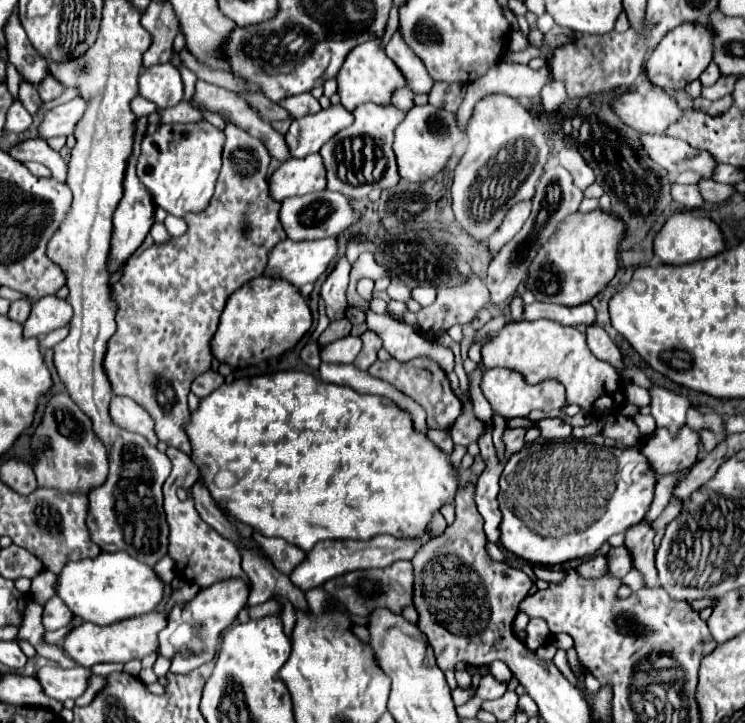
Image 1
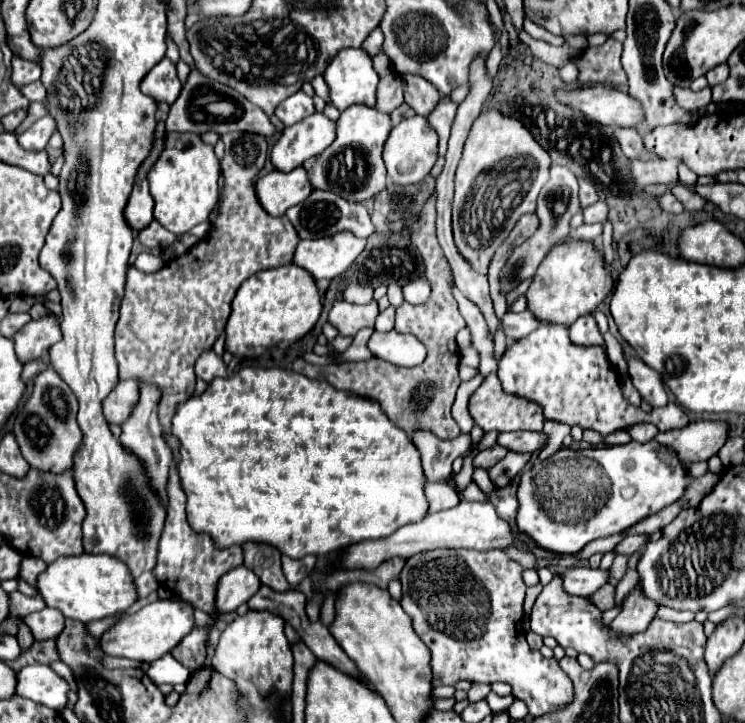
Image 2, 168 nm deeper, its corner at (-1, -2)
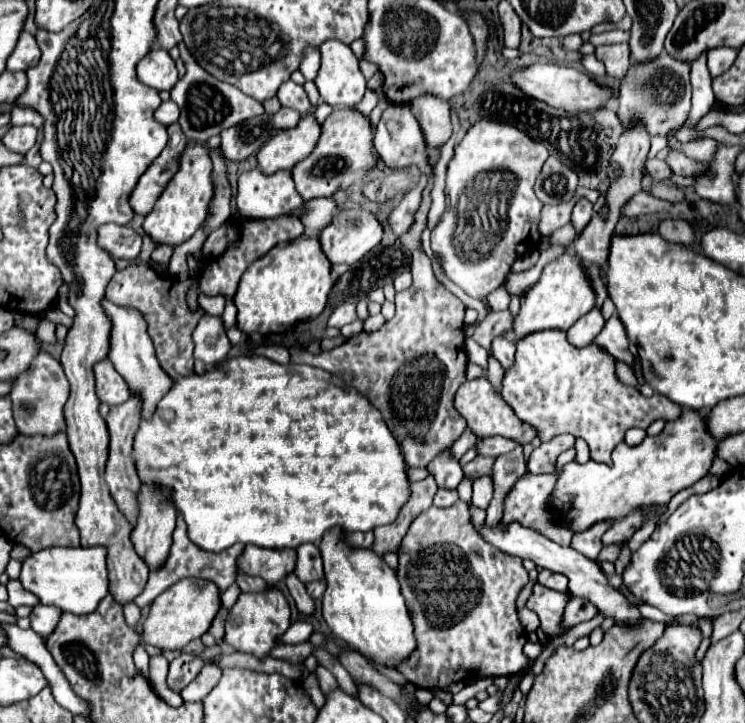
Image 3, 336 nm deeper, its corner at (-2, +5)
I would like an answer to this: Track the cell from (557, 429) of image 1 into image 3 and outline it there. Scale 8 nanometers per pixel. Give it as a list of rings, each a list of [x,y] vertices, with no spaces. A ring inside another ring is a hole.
[[[488,437],[488,439],[478,441],[478,445],[476,445],[478,455],[482,455],[482,457],[500,457],[500,455],[510,453],[514,447],[516,447],[516,443],[510,439],[504,439],[504,437]]]

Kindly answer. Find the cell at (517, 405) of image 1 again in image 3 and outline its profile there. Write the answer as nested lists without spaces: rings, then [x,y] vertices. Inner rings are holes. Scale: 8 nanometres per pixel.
[[[480,377],[480,379],[474,379],[474,381],[466,381],[458,389],[458,393],[454,397],[454,407],[466,419],[468,429],[478,439],[500,435],[500,437],[506,437],[506,439],[516,441],[518,445],[526,445],[526,443],[532,443],[532,439],[536,437],[536,431],[530,425],[524,425],[524,421],[520,421],[514,415],[514,411],[510,409],[510,405],[506,405],[506,401],[502,399],[502,395],[492,389],[492,385],[488,383],[486,377]]]

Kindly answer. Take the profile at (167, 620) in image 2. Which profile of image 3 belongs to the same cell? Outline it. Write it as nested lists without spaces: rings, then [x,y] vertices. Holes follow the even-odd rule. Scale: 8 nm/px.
[[[182,579],[154,599],[150,615],[144,621],[144,641],[158,649],[182,649],[186,643],[202,637],[210,629],[220,607],[222,601],[218,585],[214,585],[212,581]]]

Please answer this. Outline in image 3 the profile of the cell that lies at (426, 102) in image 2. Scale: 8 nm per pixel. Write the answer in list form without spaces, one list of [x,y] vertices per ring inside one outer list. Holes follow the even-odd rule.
[[[418,97],[410,103],[410,109],[426,135],[426,147],[430,151],[440,149],[452,135],[448,101],[438,97]]]

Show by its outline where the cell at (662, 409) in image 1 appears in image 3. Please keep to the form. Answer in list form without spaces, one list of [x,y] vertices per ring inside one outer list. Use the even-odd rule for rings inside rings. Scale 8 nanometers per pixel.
[[[616,313],[606,321],[604,329],[596,335],[594,343],[604,347],[614,359],[620,359],[620,361],[626,361],[626,363],[634,365],[634,357],[630,355],[630,349],[628,349],[628,339],[626,339],[624,325],[622,325],[622,321],[618,319]]]

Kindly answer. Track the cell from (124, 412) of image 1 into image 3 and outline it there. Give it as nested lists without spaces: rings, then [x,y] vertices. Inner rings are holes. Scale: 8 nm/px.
[[[108,359],[98,361],[94,365],[94,375],[96,375],[96,393],[100,401],[108,405],[120,405],[130,397],[130,389],[124,377],[114,369],[114,365]]]

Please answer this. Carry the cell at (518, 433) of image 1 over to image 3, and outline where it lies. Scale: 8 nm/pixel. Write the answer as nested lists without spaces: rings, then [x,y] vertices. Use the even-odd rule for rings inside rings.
[[[474,457],[468,465],[462,467],[462,471],[464,471],[464,477],[468,477],[470,481],[476,481],[478,477],[490,475],[492,465],[494,465],[494,457]]]

